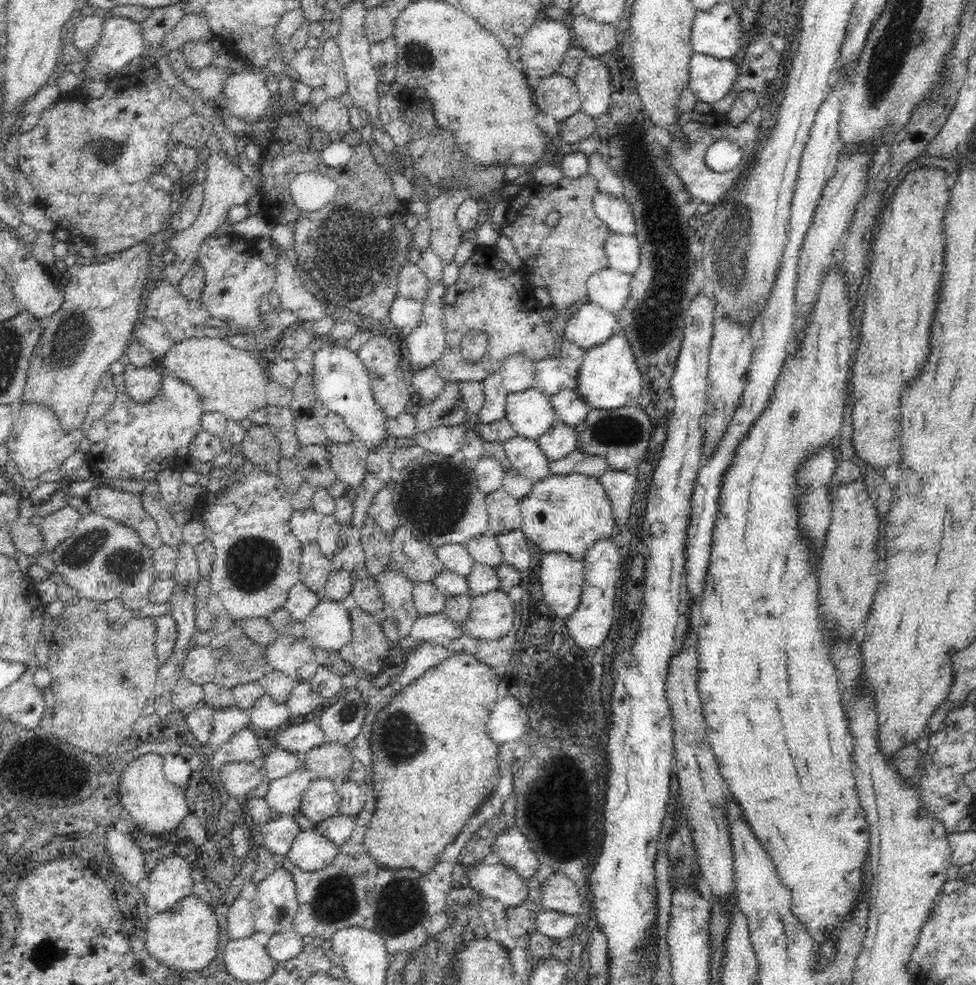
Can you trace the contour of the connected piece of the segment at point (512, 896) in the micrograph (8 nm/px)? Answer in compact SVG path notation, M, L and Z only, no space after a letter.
M482 860L463 871L470 886L482 895L496 899L506 906L518 906L526 900L526 884L514 869Z

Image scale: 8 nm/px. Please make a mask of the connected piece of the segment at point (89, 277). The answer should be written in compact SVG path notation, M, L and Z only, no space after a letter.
M142 242L120 251L112 259L99 259L90 266L77 263L67 268L70 278L64 289L64 301L60 310L46 321L47 324L29 360L26 388L21 398L23 402L45 404L51 408L64 432L72 432L84 422L88 408L92 404L92 398L103 378L102 374L108 372L110 366L125 354L125 350L133 340L136 325L141 319L142 292L152 274L150 271L152 254L150 244Z

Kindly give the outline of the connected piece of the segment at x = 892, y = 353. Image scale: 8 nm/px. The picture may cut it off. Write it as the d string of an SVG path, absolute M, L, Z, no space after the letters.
M932 167L917 168L910 171L894 190L890 204L882 212L880 232L872 246L872 254L868 265L869 282L862 325L860 326L860 342L857 346L856 359L850 370L852 381L852 442L856 456L868 466L876 470L899 463L901 460L901 404L902 392L906 383L920 375L926 366L926 358L930 354L930 326L936 313L936 304L940 296L940 282L943 280L945 268L944 214L950 198L950 186L946 182L946 174L942 169Z

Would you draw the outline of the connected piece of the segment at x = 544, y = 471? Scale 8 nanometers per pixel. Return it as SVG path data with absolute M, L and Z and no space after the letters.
M516 436L503 443L503 447L511 466L533 483L550 475L549 460L537 440Z

